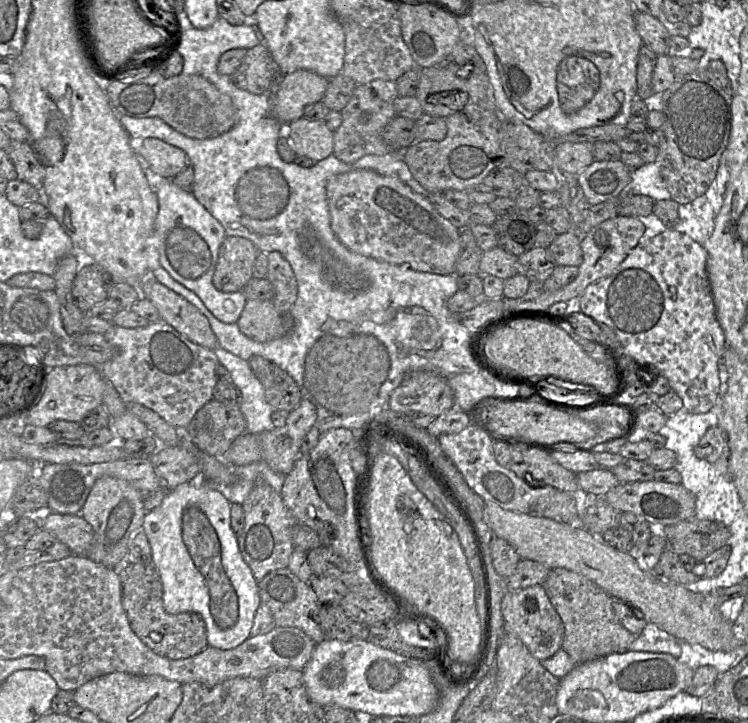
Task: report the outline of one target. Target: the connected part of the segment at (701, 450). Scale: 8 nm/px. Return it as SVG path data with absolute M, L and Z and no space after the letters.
M720 425L708 428L694 448L695 455L711 463L721 474L729 476L730 448L728 434Z

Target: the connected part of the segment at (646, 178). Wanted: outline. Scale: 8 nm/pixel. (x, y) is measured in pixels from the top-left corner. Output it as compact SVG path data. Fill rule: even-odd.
M656 163L644 164L636 170L631 170L630 183L622 195L645 195L654 201L671 199Z

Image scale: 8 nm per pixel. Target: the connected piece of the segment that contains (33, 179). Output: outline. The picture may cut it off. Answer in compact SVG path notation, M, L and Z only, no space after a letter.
M10 139L9 145L4 149L13 163L17 178L24 181L37 190L43 187L45 170L34 155L34 152L26 141Z

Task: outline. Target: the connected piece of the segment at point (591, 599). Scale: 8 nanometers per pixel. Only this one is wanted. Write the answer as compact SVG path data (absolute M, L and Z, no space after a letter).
M555 568L550 570L542 586L564 624L562 649L575 662L575 666L611 654L622 654L629 651L629 646L636 636L619 622L613 609L613 598L594 582L576 572L564 568Z

